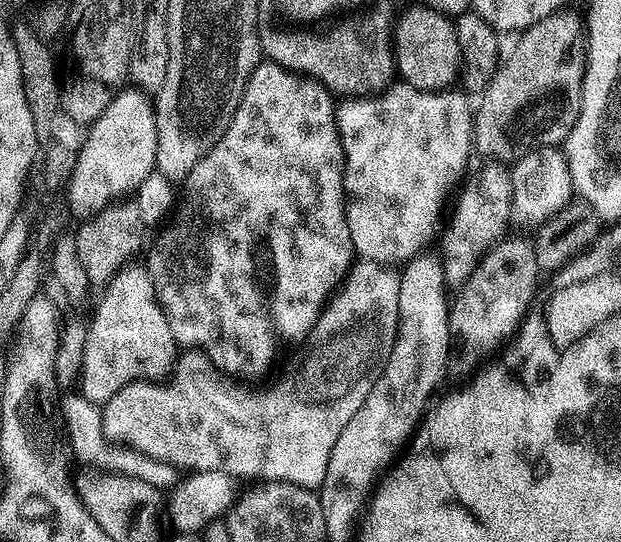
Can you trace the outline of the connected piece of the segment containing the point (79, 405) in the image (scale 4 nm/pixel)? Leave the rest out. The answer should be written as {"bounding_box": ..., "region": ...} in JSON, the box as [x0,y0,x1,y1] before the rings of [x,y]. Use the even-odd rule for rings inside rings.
{"bounding_box":[63,393,179,489],"region":[[[67,393],[63,399],[63,427],[67,430],[67,439],[71,442],[71,451],[83,462],[100,471],[115,471],[119,475],[137,477],[137,481],[145,481],[160,489],[170,489],[179,482],[179,468],[165,461],[157,461],[132,447],[125,447],[108,439],[103,428],[103,413],[98,403],[90,403],[82,393]]]}

